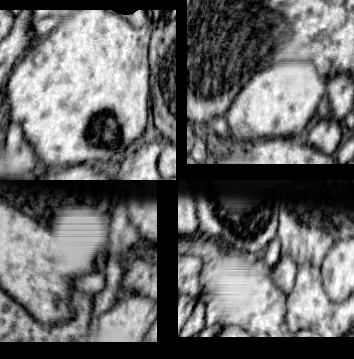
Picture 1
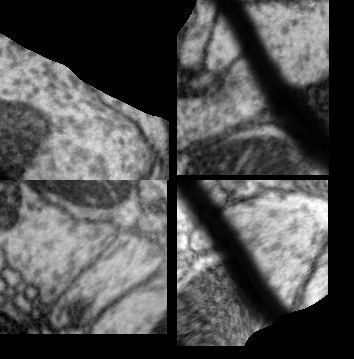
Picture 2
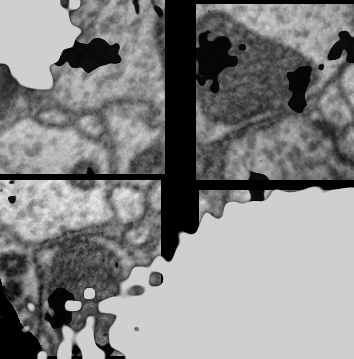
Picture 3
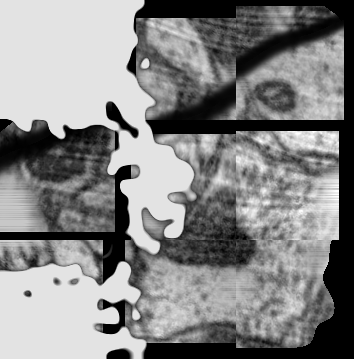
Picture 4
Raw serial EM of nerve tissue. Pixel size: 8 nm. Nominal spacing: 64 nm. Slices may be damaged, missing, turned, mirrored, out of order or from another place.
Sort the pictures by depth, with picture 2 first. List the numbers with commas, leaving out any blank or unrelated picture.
2, 1, 4, 3

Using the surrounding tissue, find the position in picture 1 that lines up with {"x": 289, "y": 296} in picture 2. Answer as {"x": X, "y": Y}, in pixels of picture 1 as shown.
{"x": 78, "y": 18}

